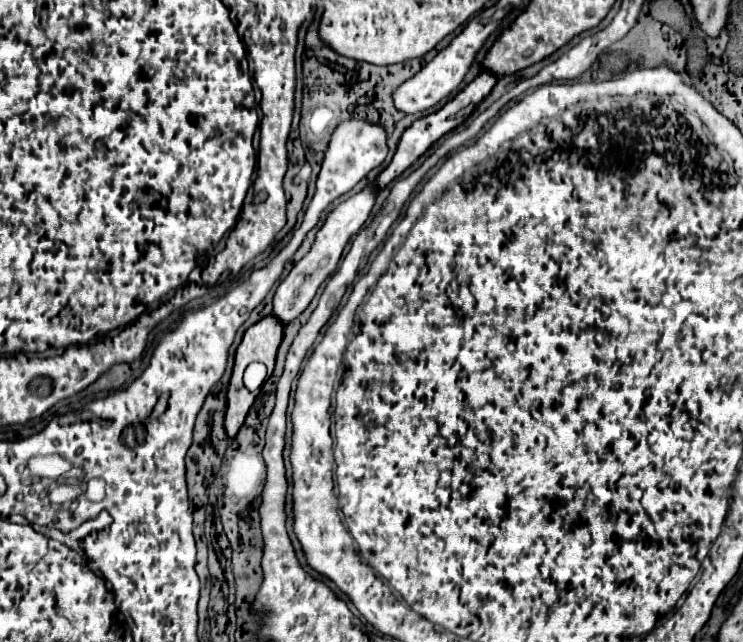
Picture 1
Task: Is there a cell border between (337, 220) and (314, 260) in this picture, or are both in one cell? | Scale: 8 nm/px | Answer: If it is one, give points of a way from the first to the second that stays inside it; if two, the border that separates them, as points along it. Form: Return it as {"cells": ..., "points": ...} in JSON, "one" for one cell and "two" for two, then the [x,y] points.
{"cells":"one","points":[[328,241]]}

